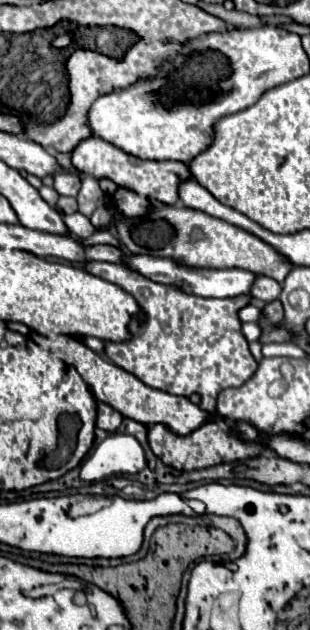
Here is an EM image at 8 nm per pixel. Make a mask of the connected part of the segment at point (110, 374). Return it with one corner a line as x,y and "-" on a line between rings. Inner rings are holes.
72,339
72,365
86,379
86,383
90,385
90,391
96,397
96,401
108,403
110,407
120,411
124,417
134,419
138,423
144,423
144,425
164,423
174,433
188,435
190,431
198,429
204,421
210,419
210,413
202,411
190,399
178,397
178,395
172,395
172,393
164,393
164,391
158,391
158,389
152,389
152,387
144,385
136,375
120,369
118,365
114,365
110,361
104,361
98,353
94,353
92,349
88,349
82,343
76,343
74,339

